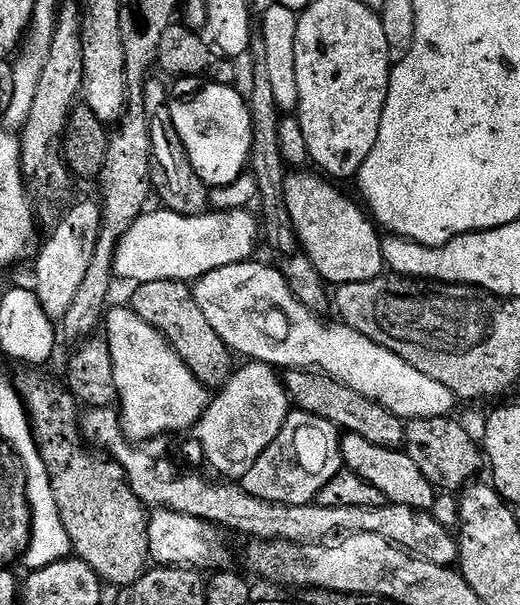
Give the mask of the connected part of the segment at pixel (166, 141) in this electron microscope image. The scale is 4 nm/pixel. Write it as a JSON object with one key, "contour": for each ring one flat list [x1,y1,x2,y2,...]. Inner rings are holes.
{"contour":[[156,77,149,78,144,84,144,104,148,118,148,132,152,146,152,186,155,198,161,199,163,206,179,215,202,215,209,210,208,193,210,188,198,177,194,165,190,165,190,157,182,145,182,137,178,137,178,129,174,129,174,117,170,113,169,88,163,87]]}

